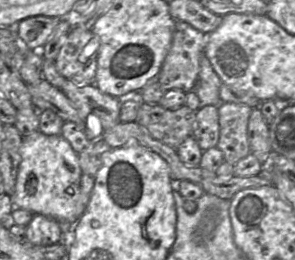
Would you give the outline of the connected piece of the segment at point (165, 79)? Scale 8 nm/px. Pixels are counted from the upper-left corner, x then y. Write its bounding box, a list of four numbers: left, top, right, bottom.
[156,20,207,93]

